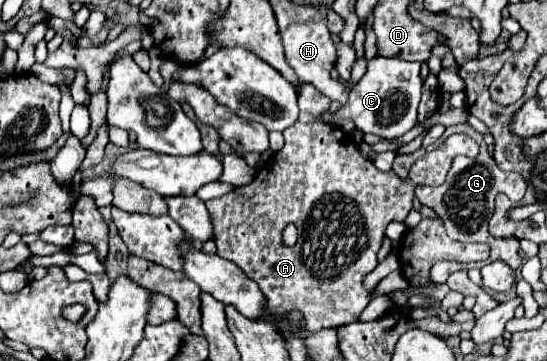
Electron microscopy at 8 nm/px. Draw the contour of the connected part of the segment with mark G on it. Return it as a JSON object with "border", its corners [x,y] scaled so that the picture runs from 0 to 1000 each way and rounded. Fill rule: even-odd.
{"border":[[[845,341],[845,346],[830,346],[830,352],[819,352],[812,380],[826,374],[826,368],[852,368],[856,380],[863,380],[874,402],[878,402],[878,424],[874,435],[867,440],[867,452],[834,452],[823,479],[819,479],[819,496],[812,512],[804,518],[782,518],[782,512],[761,512],[761,551],[771,562],[771,568],[782,568],[797,584],[797,596],[812,612],[812,629],[819,640],[819,651],[826,662],[841,662],[841,668],[878,668],[878,673],[888,673],[896,684],[896,712],[892,723],[921,723],[929,729],[936,745],[947,745],[954,717],[951,717],[951,668],[947,662],[903,662],[896,645],[892,645],[892,612],[903,590],[903,557],[907,557],[907,540],[910,535],[925,535],[929,551],[936,557],[951,557],[958,546],[958,529],[962,529],[962,507],[954,496],[951,479],[929,479],[929,474],[918,474],[907,446],[896,435],[892,413],[888,413],[888,396],[881,385],[881,368],[867,363],[856,341]]]}

